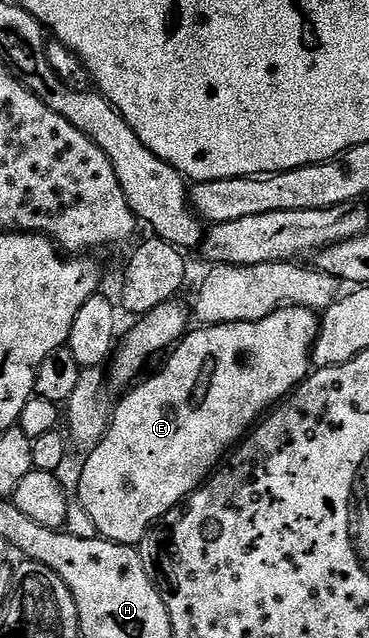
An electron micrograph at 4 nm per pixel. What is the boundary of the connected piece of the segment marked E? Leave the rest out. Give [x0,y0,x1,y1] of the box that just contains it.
[76,307,319,545]

